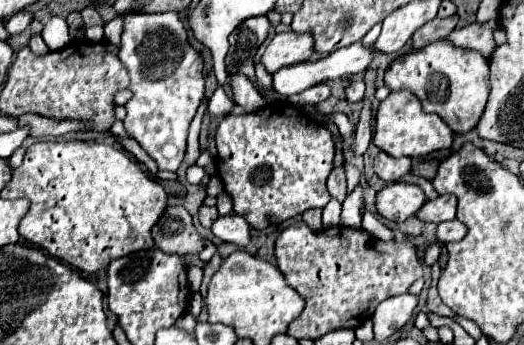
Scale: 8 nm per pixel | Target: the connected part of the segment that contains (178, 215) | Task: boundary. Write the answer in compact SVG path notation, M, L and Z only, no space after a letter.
M182 206L166 208L152 230L152 238L162 252L178 256L198 254L206 246L206 238L196 232L190 214Z

